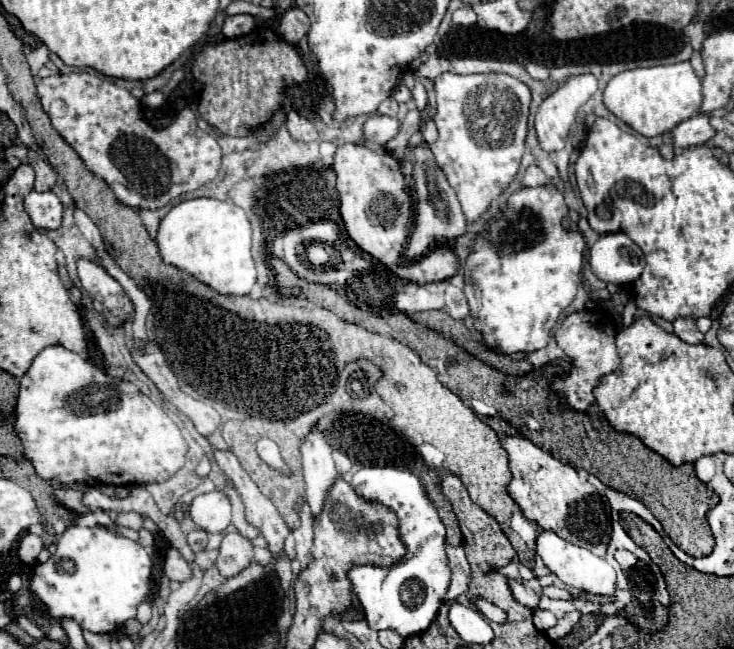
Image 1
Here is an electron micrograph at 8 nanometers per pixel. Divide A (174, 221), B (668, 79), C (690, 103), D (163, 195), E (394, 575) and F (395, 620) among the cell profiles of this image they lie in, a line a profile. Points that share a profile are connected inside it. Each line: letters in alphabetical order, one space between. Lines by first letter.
A
B C
D
E F

